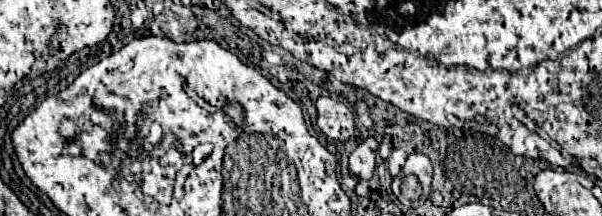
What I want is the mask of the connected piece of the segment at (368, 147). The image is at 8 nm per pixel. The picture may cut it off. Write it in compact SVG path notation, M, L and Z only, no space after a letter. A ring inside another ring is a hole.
M367 138L363 140L355 150L353 154L349 156L349 170L363 178L363 180L371 180L373 178L373 172L375 172L375 160L377 160L377 148L379 148L379 142L375 138Z

